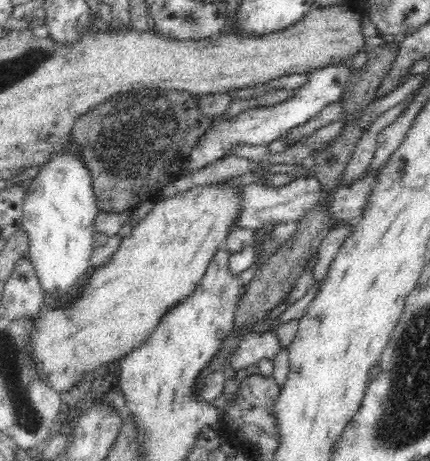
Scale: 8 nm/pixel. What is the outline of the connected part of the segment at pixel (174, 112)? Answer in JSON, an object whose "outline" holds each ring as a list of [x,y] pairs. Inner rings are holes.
{"outline":[[[140,86],[138,90],[123,91],[120,94],[112,95],[110,99],[104,99],[104,103],[95,105],[90,111],[86,111],[84,115],[77,117],[74,125],[71,126],[69,140],[70,144],[74,145],[68,145],[68,147],[71,147],[73,155],[77,155],[77,157],[80,157],[83,160],[84,166],[90,171],[92,188],[99,210],[107,213],[120,213],[129,209],[136,209],[139,204],[155,199],[166,185],[169,185],[172,181],[179,178],[182,175],[181,168],[188,155],[196,147],[200,135],[203,135],[208,131],[210,123],[212,123],[212,117],[204,115],[198,110],[196,96],[193,94],[185,91],[162,90],[161,87]]]}

